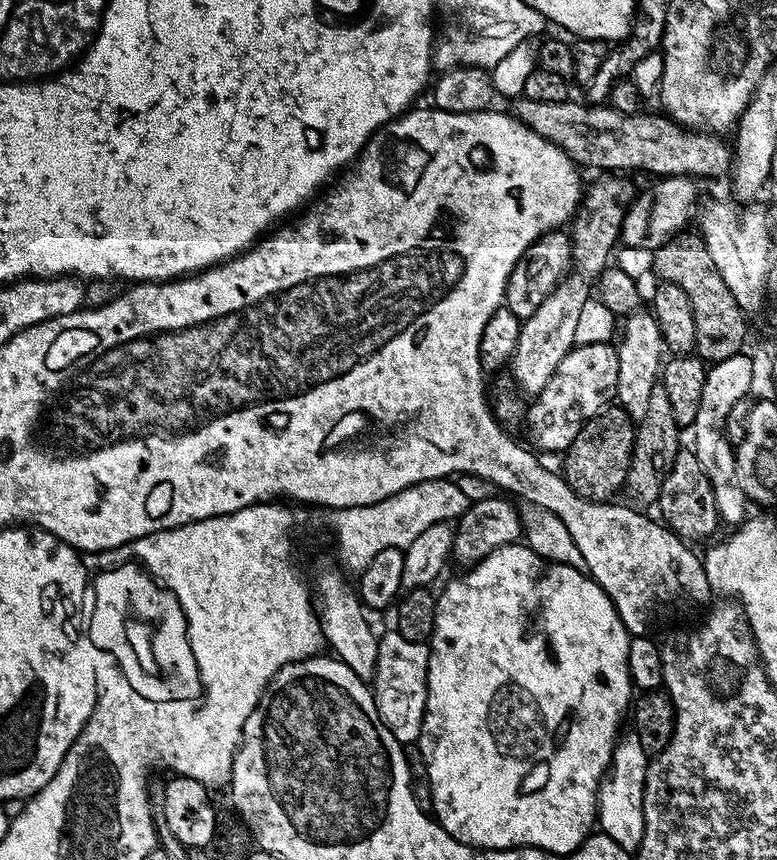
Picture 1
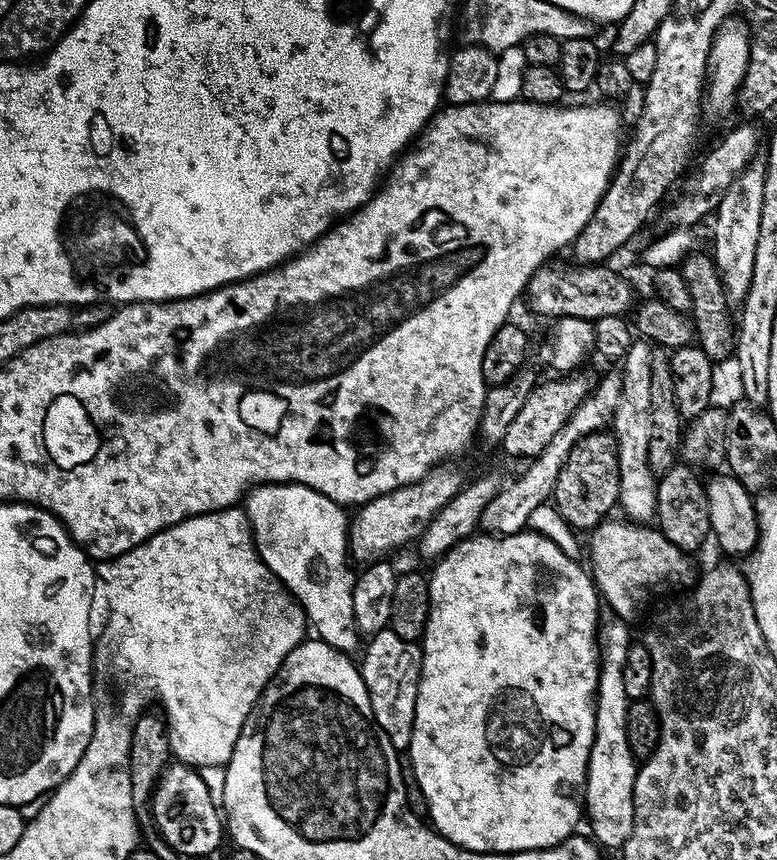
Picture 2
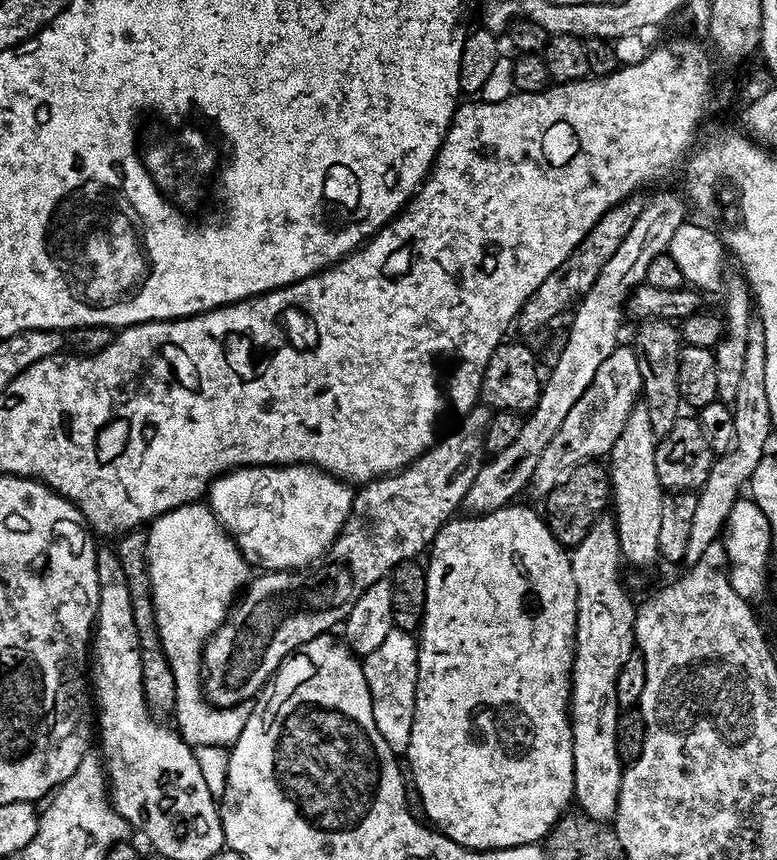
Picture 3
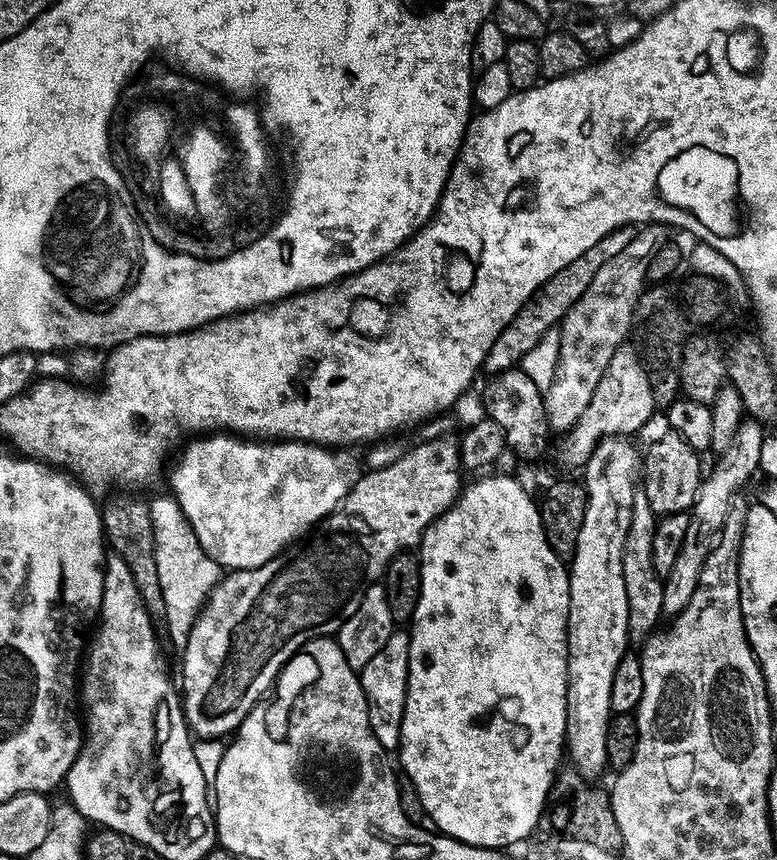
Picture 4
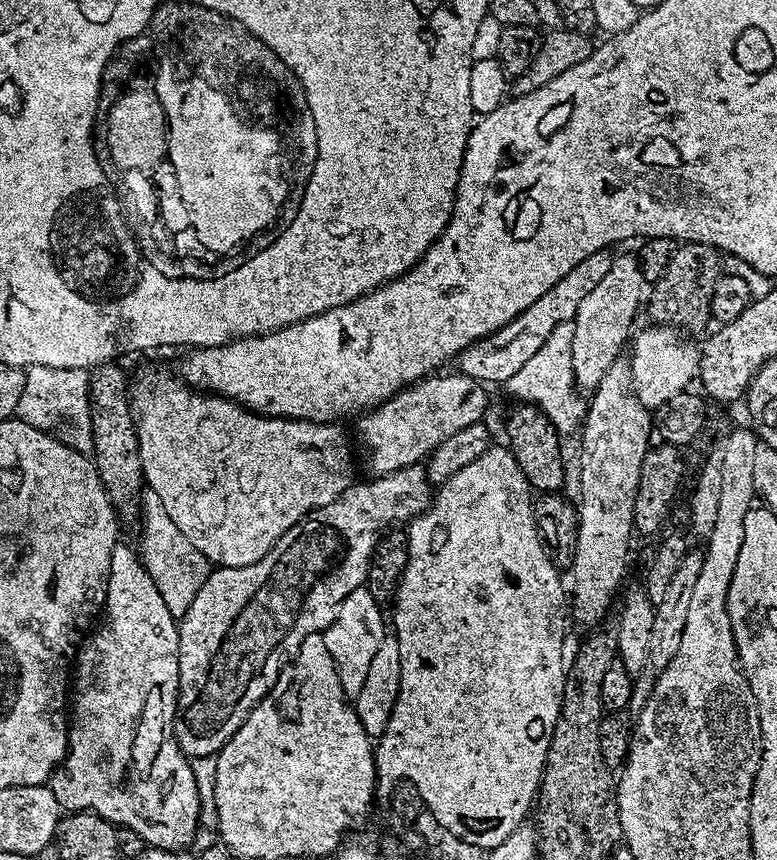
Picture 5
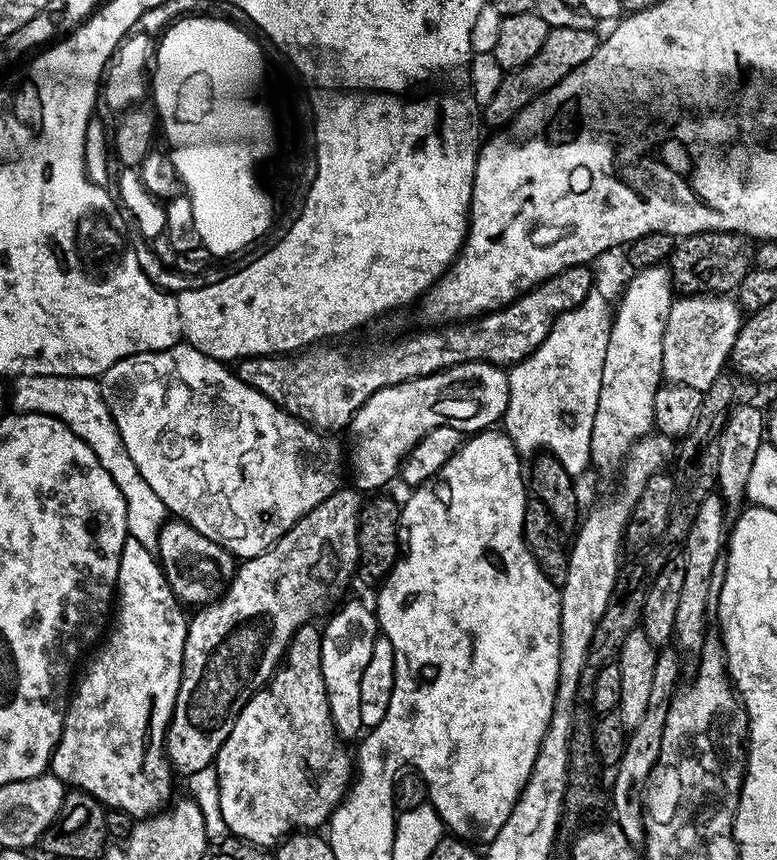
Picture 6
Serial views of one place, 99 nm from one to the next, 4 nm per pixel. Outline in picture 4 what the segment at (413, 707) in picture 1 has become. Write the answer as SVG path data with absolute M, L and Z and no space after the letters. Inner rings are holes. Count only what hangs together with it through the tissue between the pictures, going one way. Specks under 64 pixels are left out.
M394 630L390 634L390 638L386 638L386 646L382 646L382 650L378 650L378 654L374 654L374 658L370 658L370 662L366 662L366 666L359 669L358 675L362 690L366 694L368 717L370 718L370 726L372 727L374 738L378 738L378 742L384 747L385 753L395 753L400 745L402 710L406 706L406 686L408 685L408 632Z

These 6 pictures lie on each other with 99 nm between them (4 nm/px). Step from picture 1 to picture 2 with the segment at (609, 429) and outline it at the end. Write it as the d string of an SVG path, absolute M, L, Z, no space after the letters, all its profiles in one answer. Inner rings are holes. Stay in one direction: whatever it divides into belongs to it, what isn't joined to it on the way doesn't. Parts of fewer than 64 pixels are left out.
M611 431L591 432L577 442L570 450L566 462L556 479L554 503L558 514L566 518L568 527L573 530L591 530L604 523L611 508L620 502L618 482L618 454L616 438ZM608 512L608 513L607 513Z

